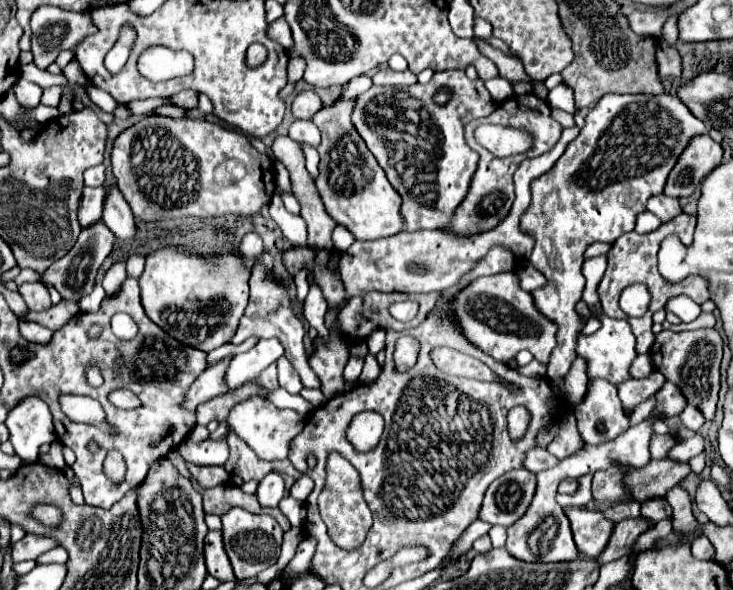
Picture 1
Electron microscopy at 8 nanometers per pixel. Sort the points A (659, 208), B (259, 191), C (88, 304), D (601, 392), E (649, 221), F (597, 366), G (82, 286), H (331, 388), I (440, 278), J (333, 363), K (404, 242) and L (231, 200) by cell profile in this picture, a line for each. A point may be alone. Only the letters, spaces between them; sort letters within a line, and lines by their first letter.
A
B L
C
D
E
F
G
H J
I K

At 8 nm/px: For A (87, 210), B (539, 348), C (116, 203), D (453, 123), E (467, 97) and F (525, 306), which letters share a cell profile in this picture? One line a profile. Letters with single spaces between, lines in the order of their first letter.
A
B F
C
D E

